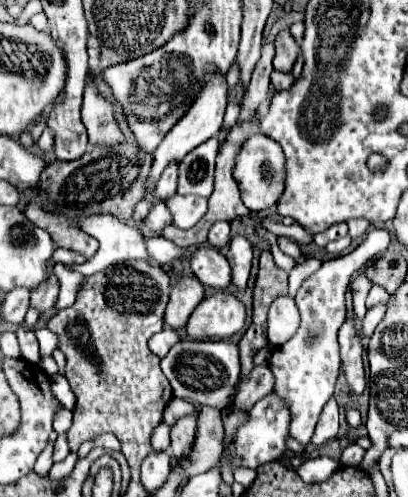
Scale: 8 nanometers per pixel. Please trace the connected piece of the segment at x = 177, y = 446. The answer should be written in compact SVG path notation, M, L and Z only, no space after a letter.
M192 413L192 415L186 415L182 419L178 419L172 427L170 427L170 451L172 451L172 457L182 457L186 455L186 451L190 449L192 441L194 441L194 431L196 431L196 421L198 421L198 413Z

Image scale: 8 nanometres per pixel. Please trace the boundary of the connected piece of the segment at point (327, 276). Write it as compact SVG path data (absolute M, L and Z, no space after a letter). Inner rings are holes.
M372 229L354 251L338 259L324 261L322 267L300 285L294 297L296 307L300 311L300 327L290 341L272 351L270 369L276 377L274 393L290 403L292 411L290 437L300 441L302 445L310 443L320 411L326 405L326 401L334 395L336 379L340 375L340 351L336 335L346 319L344 293L348 289L350 277L364 265L368 265L378 253L384 253L388 245L390 245L390 233L386 229Z

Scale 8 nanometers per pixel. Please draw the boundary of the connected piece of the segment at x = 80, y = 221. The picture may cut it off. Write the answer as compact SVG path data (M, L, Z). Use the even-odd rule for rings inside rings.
M98 213L94 217L74 217L72 219L84 233L88 233L90 237L98 239L100 247L96 251L96 255L92 259L88 259L81 265L65 265L67 268L78 271L82 275L94 275L98 271L104 271L108 265L114 265L114 263L122 263L126 259L150 259L148 257L148 249L146 249L146 241L144 241L144 233L136 227L130 227L126 225L124 221L118 221L118 217L110 215L110 213Z

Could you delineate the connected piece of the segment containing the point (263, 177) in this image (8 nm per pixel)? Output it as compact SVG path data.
M254 133L252 137L246 139L246 143L242 145L234 161L234 179L238 179L242 201L250 211L254 213L264 211L278 203L280 195L284 193L284 175L286 175L284 165L286 165L286 157L284 157L282 147L274 143L270 137L262 133Z

